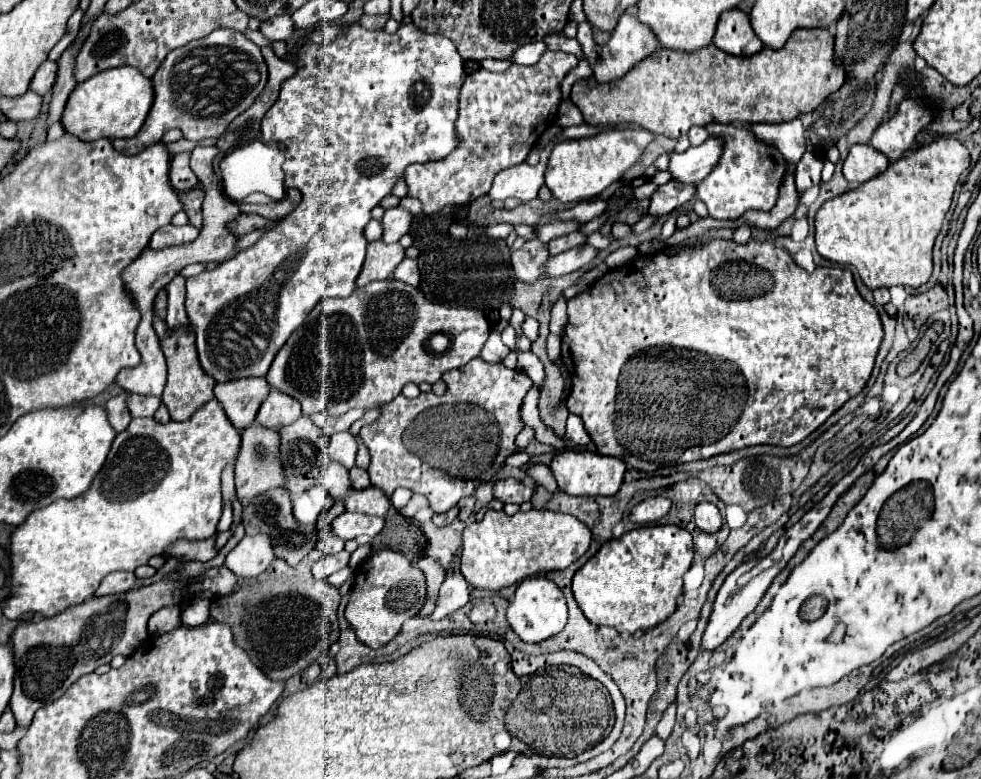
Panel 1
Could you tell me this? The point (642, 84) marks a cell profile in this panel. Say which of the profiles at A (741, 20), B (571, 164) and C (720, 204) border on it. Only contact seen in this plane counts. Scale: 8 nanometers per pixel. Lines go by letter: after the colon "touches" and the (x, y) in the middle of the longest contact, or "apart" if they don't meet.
A: touches (735, 54)
B: touches (647, 130)
C: touches (726, 124)

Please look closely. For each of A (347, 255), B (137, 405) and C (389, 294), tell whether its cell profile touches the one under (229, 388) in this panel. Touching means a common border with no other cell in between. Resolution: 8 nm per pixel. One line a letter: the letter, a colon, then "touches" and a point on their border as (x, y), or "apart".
A: touches (241, 379)
B: apart
C: touches (268, 382)

